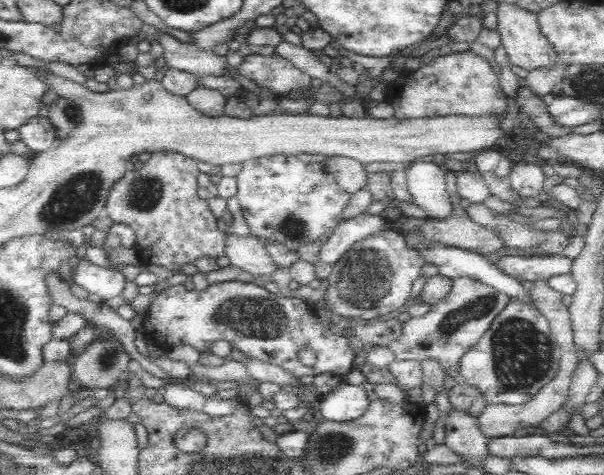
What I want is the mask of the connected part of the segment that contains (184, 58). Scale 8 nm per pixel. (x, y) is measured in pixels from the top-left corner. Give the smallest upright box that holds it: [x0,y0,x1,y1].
[157,30,232,77]

